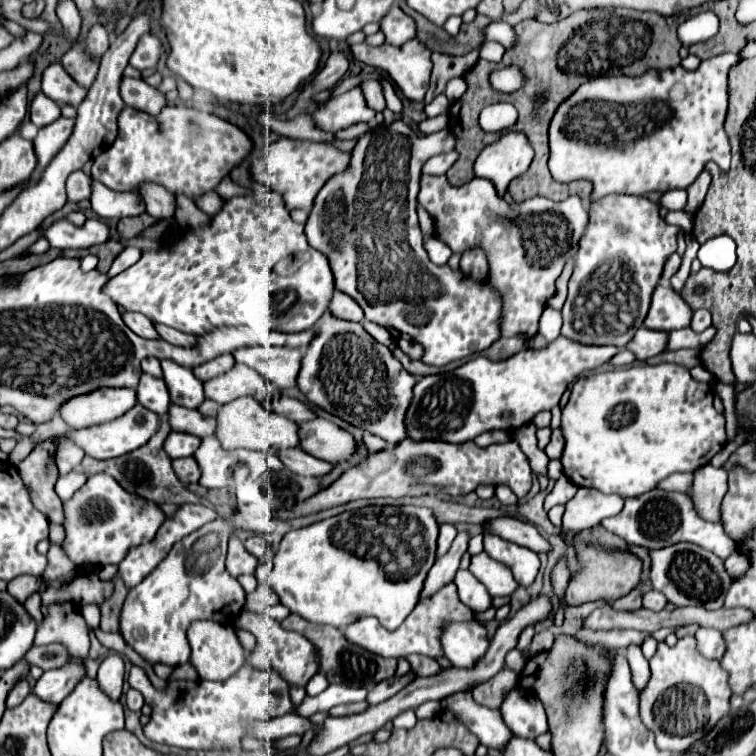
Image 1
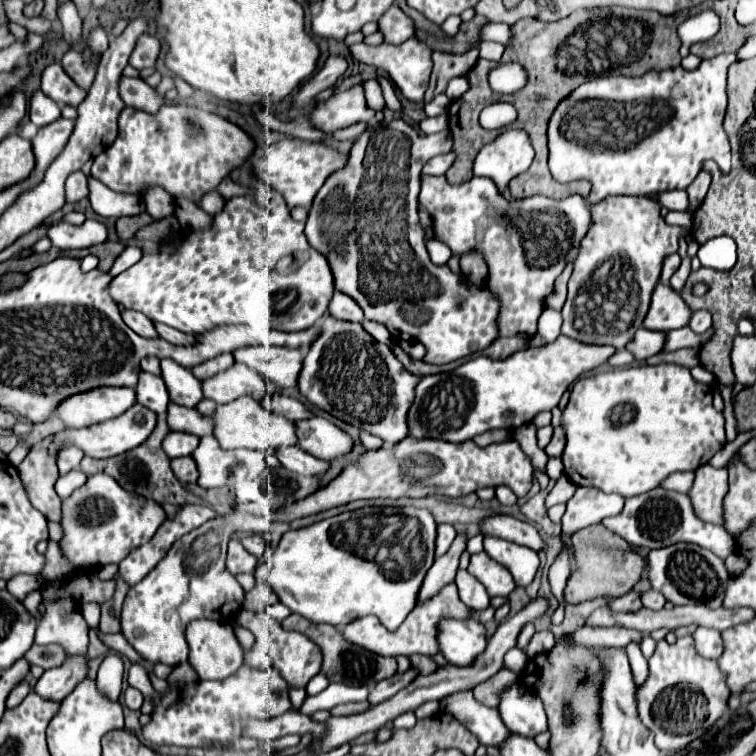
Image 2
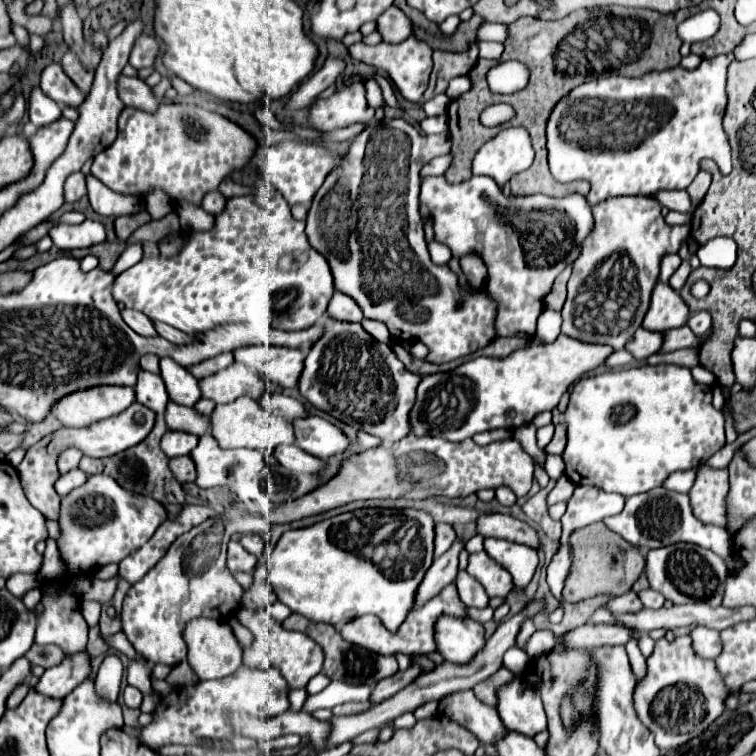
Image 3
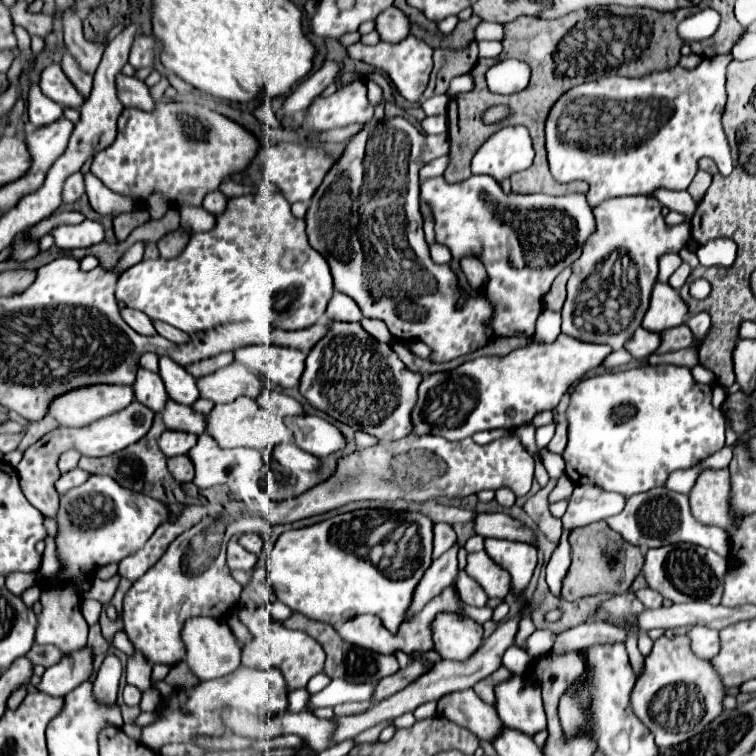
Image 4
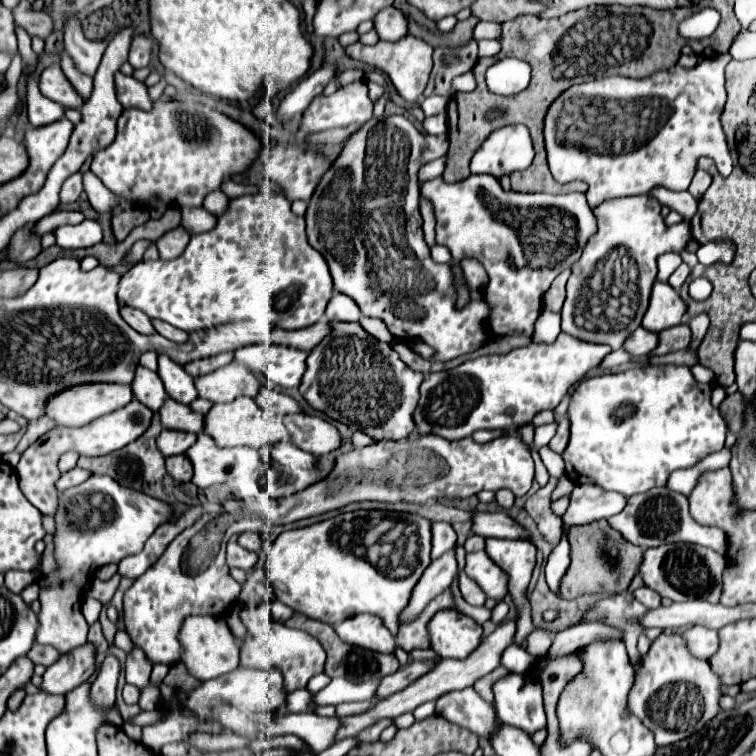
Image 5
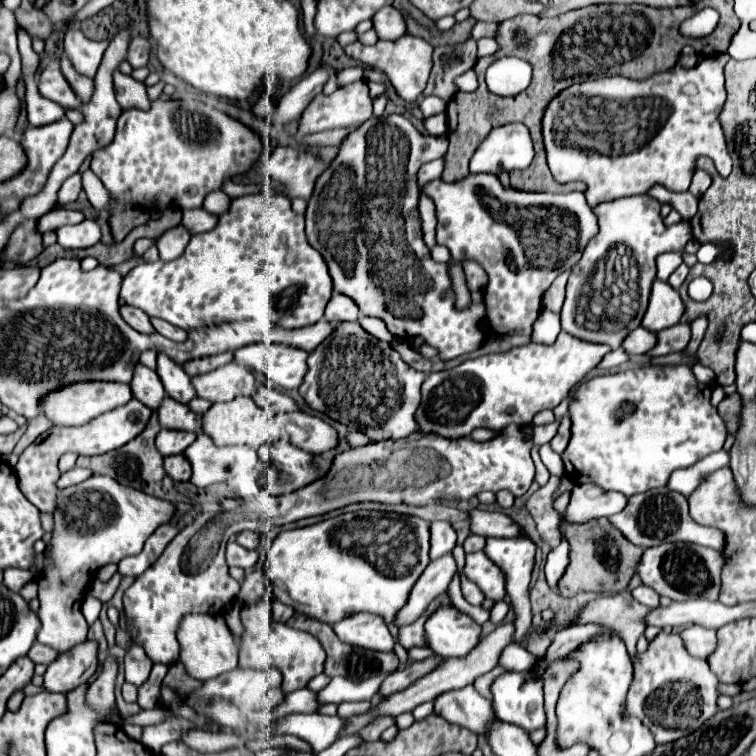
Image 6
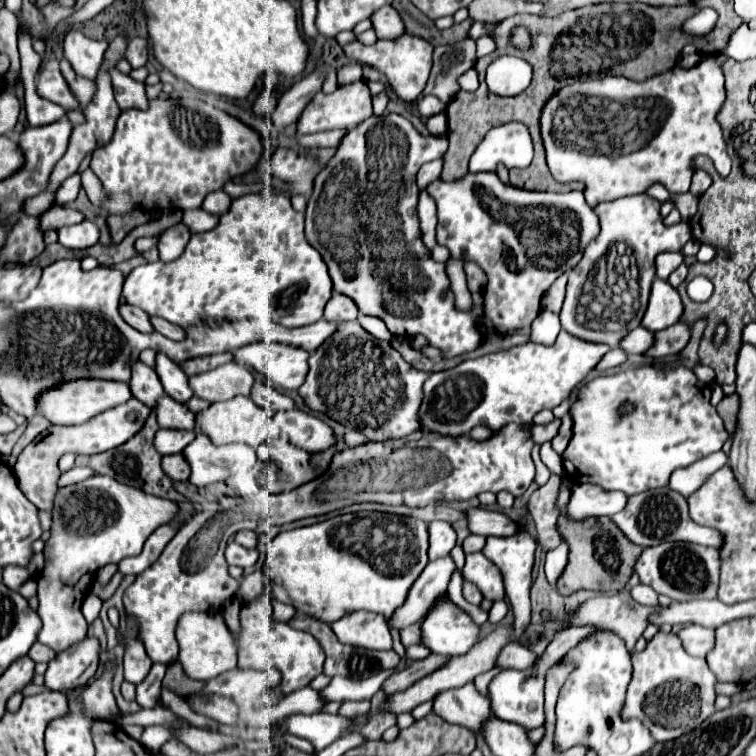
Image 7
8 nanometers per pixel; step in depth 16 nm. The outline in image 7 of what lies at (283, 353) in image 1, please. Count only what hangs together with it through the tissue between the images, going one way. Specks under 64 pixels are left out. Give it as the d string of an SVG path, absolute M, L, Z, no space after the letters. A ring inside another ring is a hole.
M254 342L234 352L234 360L262 372L284 390L298 390L308 372L308 352L278 342Z

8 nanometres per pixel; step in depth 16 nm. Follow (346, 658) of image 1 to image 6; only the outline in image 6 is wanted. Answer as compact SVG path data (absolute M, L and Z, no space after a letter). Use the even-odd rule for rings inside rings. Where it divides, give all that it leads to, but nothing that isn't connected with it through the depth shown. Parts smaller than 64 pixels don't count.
M294 614L294 616L288 620L288 626L312 634L312 636L322 644L322 648L324 648L324 652L326 652L324 674L328 674L330 678L334 678L334 676L344 676L344 678L350 678L350 680L366 680L368 676L376 676L376 674L380 674L380 672L392 672L392 670L396 670L396 666L398 666L398 656L396 656L394 652L376 652L376 650L356 648L356 646L350 646L350 644L340 644L338 636L332 632L332 626L328 626L328 624L320 622L320 620L314 620L314 618L310 618L310 616Z

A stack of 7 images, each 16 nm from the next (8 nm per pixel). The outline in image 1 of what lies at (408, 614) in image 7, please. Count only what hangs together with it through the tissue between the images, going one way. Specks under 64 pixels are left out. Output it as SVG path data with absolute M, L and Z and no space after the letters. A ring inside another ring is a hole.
M460 532L456 536L456 540L452 542L450 550L436 558L436 564L430 568L426 580L424 580L424 592L420 594L420 600L432 596L434 592L438 592L438 588L442 588L444 584L450 584L458 572L458 566L460 566L460 558L462 554L468 550L468 540L470 536L466 532Z

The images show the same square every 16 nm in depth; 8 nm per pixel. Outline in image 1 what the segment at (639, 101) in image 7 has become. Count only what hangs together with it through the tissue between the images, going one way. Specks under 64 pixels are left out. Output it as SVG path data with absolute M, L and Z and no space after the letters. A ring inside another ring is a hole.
M720 54L708 60L702 60L700 68L696 70L684 70L682 66L670 68L670 70L648 70L642 76L630 78L630 76L600 76L594 78L586 84L582 84L578 90L574 90L574 94L564 100L564 104L560 104L560 108L554 112L552 120L550 120L550 128L548 128L548 140L550 140L550 174L554 176L554 180L558 182L572 182L572 180L590 180L592 182L592 194L590 194L590 202L596 202L608 194L648 194L648 192L666 192L666 190L674 190L674 188L688 188L696 176L704 170L704 164L708 160L714 160L720 170L730 170L730 144L728 144L728 136L724 132L724 118L726 118L726 110L728 110L728 70L730 66L734 66L736 62L740 62L740 58L736 54Z

